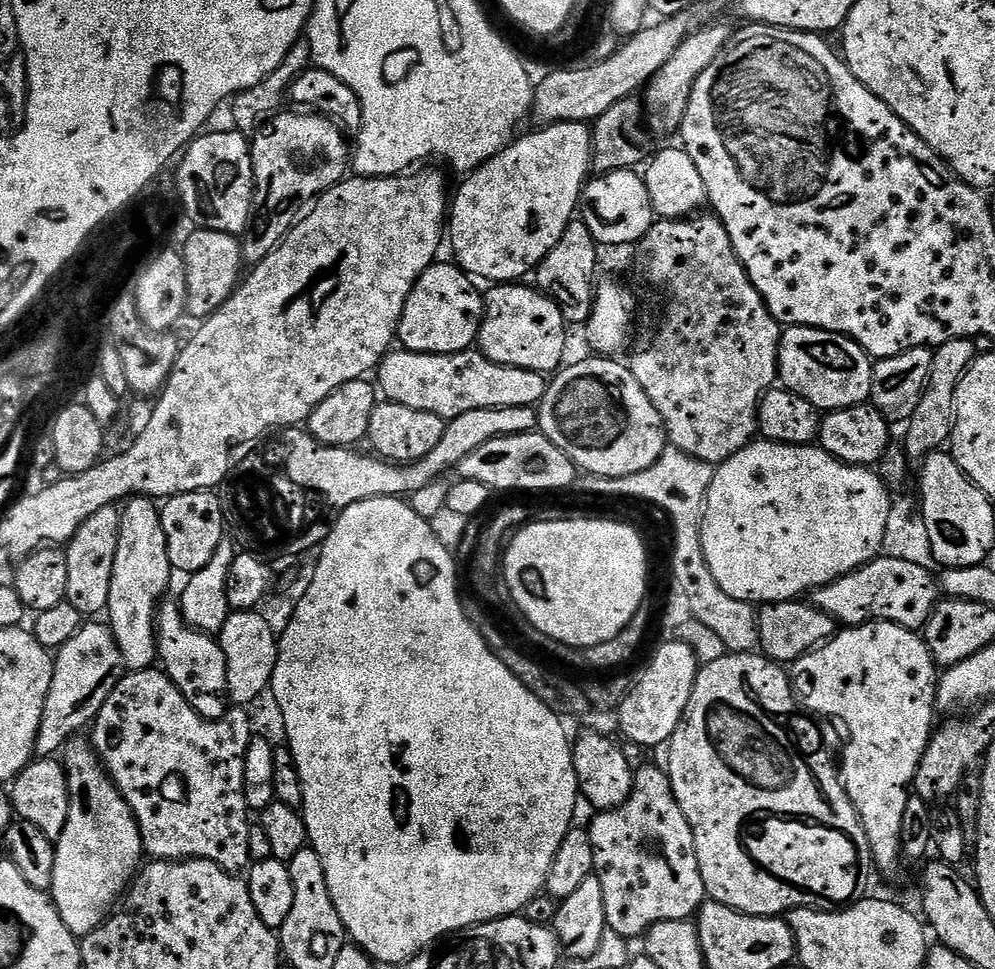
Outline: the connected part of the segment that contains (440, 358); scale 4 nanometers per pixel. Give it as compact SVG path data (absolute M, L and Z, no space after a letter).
M392 350L381 360L379 376L378 388L384 400L393 400L413 410L426 410L426 414L438 414L445 422L466 414L466 410L536 406L548 389L545 373L490 362L478 350L454 354Z

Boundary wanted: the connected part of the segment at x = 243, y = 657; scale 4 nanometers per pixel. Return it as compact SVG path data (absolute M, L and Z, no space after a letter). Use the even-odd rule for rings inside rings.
M263 611L232 612L218 633L222 654L226 654L226 682L228 699L236 706L252 706L260 695L272 686L274 666L278 662L280 646L274 630L270 630Z

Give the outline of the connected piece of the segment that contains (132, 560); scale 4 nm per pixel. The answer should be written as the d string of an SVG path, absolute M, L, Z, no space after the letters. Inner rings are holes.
M147 496L131 497L120 508L118 555L114 557L114 578L110 578L110 602L106 609L106 620L117 640L125 669L141 672L142 669L151 668L157 663L156 613L158 605L165 599L164 591L167 590L172 576L174 577L174 569L170 562L170 554L166 550L166 530L162 530L162 518L157 501Z

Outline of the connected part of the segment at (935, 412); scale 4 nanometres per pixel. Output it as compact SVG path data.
M972 338L947 340L932 353L930 378L924 387L918 410L906 421L908 437L902 440L902 447L908 454L909 461L923 462L932 452L939 452L951 441L952 422L956 418L956 387L964 371L976 361L977 341Z

